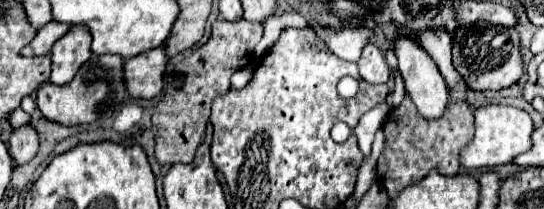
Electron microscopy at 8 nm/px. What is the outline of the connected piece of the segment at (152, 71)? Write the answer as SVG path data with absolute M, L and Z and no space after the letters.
M166 46L148 50L148 54L138 54L124 62L124 80L130 96L134 98L154 98L164 88L164 70L168 64Z

